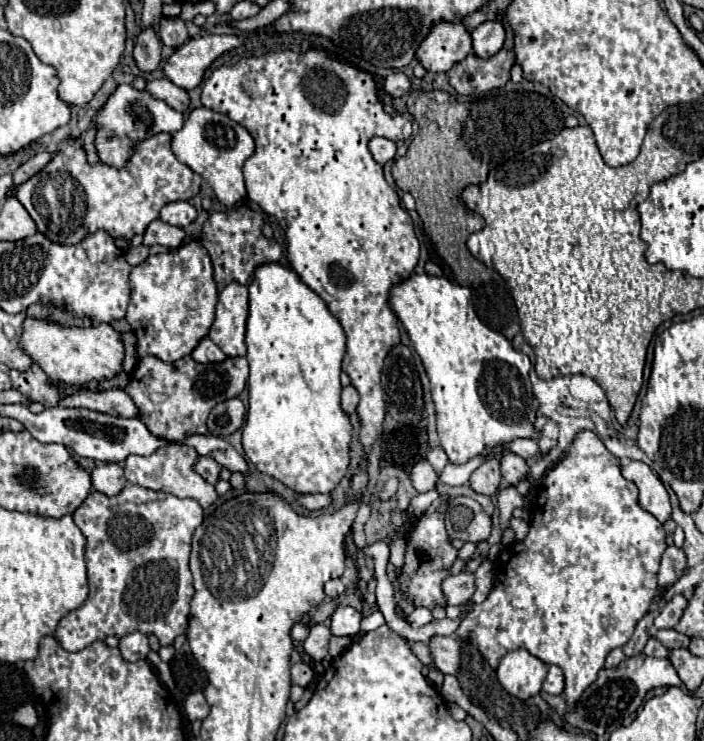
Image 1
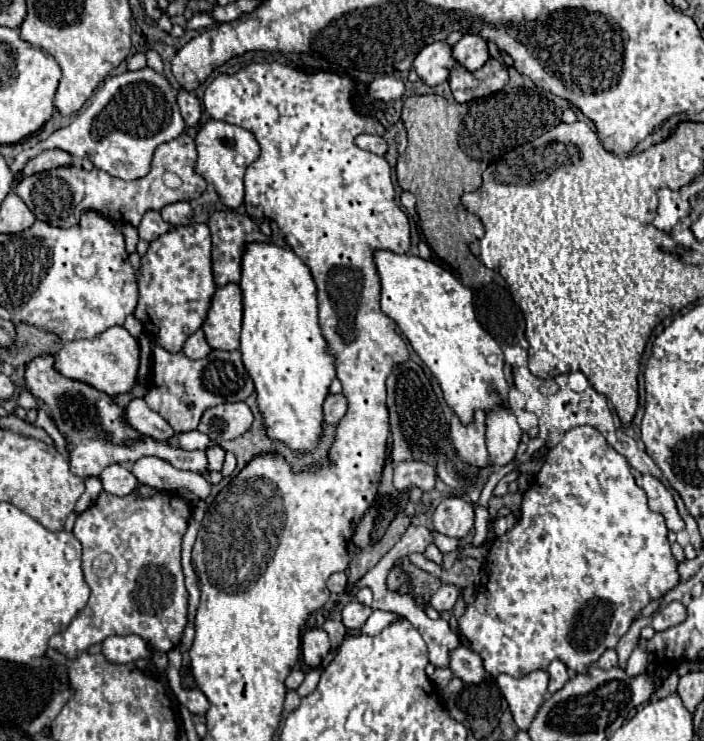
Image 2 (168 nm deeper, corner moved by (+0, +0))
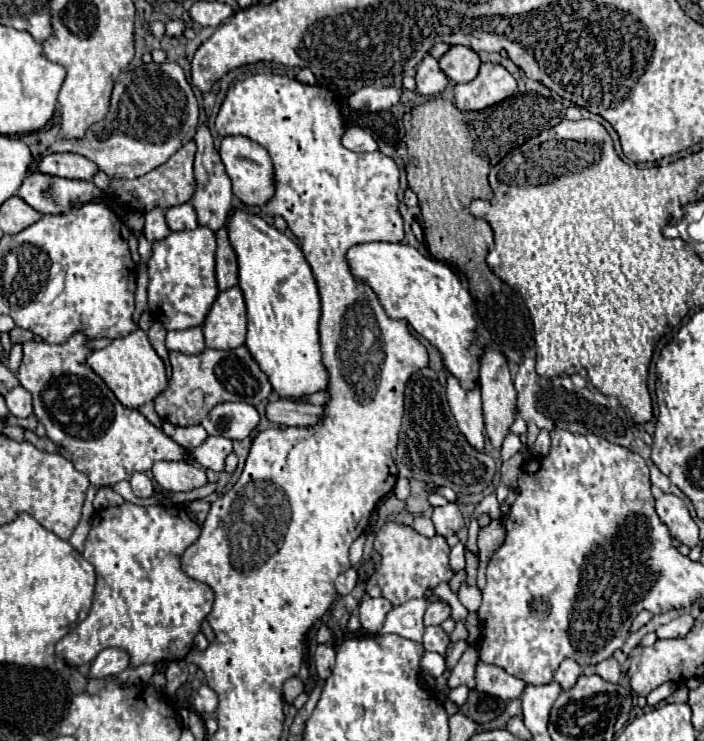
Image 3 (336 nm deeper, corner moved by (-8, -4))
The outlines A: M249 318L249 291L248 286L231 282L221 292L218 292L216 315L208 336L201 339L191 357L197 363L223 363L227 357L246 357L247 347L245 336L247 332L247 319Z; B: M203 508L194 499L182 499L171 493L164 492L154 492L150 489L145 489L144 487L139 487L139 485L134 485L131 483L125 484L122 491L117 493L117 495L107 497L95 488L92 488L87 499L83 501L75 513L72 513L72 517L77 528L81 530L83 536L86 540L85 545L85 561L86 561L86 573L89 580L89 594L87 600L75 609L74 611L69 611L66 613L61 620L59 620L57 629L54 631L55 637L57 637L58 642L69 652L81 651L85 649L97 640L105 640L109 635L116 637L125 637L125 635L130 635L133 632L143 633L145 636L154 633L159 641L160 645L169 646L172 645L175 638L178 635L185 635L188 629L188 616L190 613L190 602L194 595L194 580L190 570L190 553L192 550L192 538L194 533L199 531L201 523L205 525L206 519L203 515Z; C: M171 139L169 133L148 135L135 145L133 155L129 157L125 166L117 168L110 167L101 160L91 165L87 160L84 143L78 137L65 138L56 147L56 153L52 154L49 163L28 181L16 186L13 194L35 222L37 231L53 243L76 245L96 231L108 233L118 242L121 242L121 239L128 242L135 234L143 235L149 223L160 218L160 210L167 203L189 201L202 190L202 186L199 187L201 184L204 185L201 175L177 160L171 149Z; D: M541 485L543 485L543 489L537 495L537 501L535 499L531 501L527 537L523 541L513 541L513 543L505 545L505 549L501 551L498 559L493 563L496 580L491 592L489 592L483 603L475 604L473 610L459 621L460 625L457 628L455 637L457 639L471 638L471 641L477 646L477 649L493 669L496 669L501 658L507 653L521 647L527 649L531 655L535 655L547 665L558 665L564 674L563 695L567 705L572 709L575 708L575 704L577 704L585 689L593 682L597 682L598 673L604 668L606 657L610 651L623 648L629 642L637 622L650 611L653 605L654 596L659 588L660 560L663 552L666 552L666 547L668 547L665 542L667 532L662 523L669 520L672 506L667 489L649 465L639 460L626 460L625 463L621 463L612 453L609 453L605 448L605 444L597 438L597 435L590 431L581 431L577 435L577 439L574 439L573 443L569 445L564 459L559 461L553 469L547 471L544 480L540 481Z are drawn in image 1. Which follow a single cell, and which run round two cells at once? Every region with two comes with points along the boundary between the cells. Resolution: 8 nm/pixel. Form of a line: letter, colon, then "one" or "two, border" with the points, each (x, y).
A: two, border (208, 335), (218, 346), (227, 356)
B: one
C: one
D: two, border (621, 463), (619, 465), (620, 472), (636, 487), (636, 501), (661, 523)

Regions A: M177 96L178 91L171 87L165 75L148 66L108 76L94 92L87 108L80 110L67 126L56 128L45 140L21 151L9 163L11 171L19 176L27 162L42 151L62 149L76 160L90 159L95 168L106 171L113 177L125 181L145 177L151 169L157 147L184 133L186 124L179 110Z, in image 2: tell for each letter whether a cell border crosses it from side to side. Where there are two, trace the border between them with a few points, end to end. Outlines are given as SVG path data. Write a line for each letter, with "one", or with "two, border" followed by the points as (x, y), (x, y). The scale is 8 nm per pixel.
A: one

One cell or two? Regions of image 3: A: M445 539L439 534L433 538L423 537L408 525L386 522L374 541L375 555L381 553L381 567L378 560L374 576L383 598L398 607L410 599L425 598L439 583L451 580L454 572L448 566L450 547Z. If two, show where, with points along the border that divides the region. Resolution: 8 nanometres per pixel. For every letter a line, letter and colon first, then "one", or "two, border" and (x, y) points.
A: one

